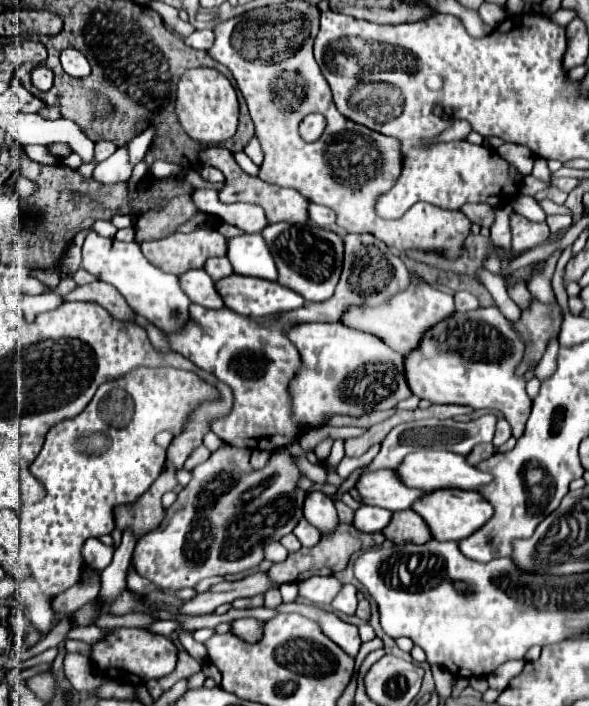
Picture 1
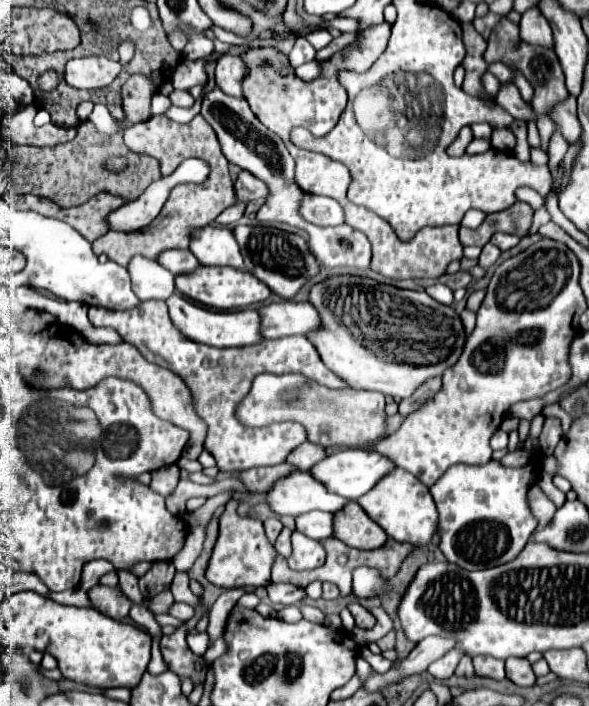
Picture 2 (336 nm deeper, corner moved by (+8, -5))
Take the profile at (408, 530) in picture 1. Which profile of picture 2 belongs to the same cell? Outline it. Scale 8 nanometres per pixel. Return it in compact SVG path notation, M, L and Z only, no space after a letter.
M357 502L345 506L345 510L341 510L341 514L335 514L335 518L337 538L353 548L375 550L387 542L387 532L377 522L373 522Z

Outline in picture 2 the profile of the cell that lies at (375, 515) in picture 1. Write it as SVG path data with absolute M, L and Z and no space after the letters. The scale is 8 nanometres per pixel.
M313 512L313 514L301 514L297 516L297 530L301 530L305 536L313 540L325 540L335 536L335 516L325 512Z

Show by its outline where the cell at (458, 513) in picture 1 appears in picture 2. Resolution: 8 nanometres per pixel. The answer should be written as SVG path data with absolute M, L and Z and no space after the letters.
M401 468L393 470L389 478L383 478L369 494L361 496L357 500L361 508L381 526L385 532L395 538L397 542L407 542L413 546L427 546L431 544L437 528L439 528L439 512L431 498L429 488L415 478L411 472L405 472Z

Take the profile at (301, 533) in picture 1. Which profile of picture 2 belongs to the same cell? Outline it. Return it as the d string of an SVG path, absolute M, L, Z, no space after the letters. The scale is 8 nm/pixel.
M283 528L277 542L275 542L275 550L285 558L291 554L291 534L293 534L291 528Z

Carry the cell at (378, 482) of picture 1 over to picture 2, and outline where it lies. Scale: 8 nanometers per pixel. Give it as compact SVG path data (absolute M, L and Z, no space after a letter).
M297 472L283 478L273 492L267 492L267 500L271 510L277 516L297 516L313 510L325 510L331 514L341 512L351 500L333 494L313 478L311 472Z

